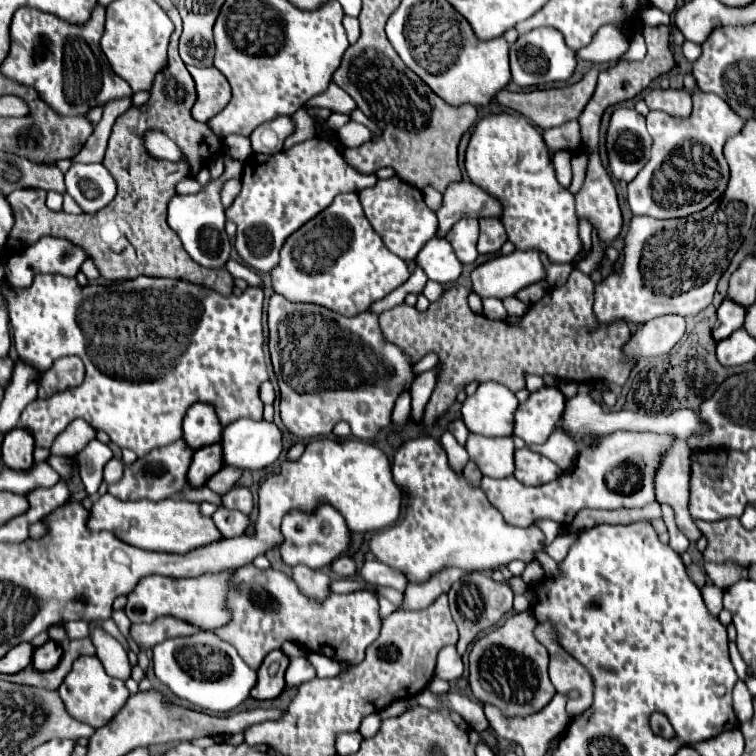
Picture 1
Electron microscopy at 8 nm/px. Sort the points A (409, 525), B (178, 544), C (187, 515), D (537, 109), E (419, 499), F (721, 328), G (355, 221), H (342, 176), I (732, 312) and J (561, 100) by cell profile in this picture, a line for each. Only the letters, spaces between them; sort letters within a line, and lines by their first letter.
A E
B C
D J
F I
G
H

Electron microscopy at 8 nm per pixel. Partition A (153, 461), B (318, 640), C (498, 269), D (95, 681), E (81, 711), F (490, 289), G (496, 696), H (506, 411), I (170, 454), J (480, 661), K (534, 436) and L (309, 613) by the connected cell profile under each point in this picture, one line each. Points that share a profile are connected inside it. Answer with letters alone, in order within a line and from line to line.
A I
B L
C F
D E
G J
H
K

